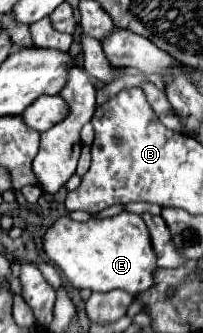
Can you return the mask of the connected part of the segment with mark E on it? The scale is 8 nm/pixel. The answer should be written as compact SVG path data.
M123 211L111 219L91 219L87 223L61 217L47 231L43 247L49 259L77 289L101 293L123 289L131 295L139 295L155 285L157 255L151 245L149 229L139 215Z

